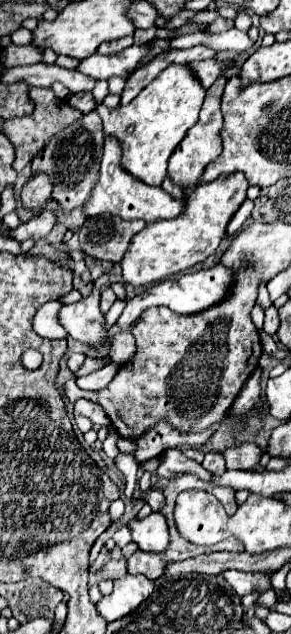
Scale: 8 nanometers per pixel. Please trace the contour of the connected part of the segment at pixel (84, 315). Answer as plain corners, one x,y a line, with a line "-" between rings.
110,270
105,271
94,282
93,291
89,297
83,297
73,305
63,305
63,309
59,311
59,321
67,329
67,333
95,351
101,351
109,343
105,315
99,309
101,295
99,290
104,282
108,282
109,273

